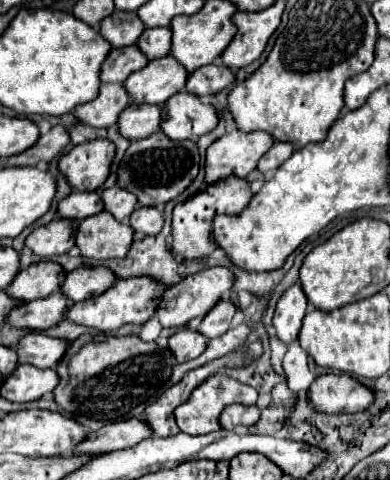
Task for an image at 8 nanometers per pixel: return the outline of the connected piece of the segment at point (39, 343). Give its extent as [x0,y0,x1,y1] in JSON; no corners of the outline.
[17,332,67,368]

